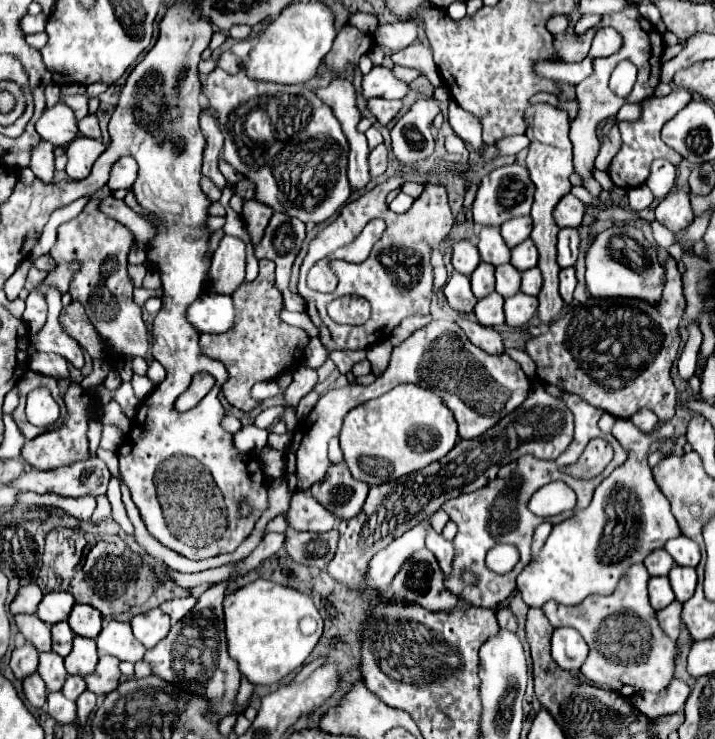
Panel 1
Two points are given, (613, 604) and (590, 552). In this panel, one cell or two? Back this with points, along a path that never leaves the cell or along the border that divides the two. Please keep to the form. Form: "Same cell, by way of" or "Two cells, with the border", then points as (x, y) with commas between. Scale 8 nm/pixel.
Two cells, with the border (571, 606), (580, 604), (591, 594), (612, 594), (621, 576), (625, 575), (625, 572), (628, 572), (630, 567), (638, 563)

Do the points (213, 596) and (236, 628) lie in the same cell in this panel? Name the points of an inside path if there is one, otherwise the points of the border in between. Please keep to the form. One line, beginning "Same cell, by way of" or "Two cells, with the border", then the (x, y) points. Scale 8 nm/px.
Two cells, with the border (227, 594), (225, 596), (225, 599), (223, 600), (223, 610), (228, 653), (229, 656), (237, 663), (239, 672), (241, 672), (242, 677)

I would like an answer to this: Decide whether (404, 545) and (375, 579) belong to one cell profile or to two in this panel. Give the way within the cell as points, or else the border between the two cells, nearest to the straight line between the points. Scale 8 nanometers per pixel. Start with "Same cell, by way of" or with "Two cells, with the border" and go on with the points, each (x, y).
Same cell, by way of (376, 576)

